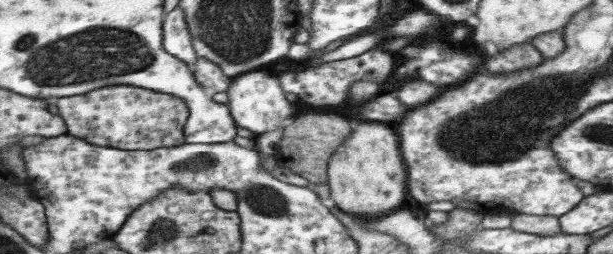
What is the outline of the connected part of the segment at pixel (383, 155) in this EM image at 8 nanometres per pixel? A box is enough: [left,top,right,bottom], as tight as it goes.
[327,124,406,218]

